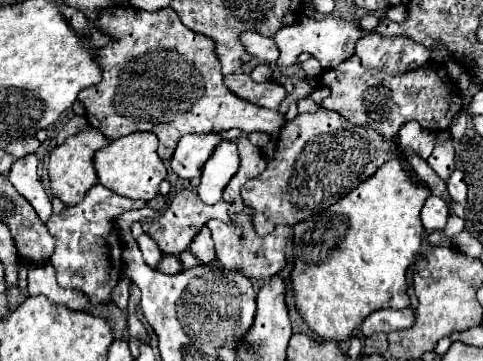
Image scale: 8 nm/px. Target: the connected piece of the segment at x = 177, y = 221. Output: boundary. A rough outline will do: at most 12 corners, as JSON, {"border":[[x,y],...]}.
{"border":[[194,191],[176,193],[164,215],[144,231],[162,253],[180,255],[208,219],[236,227],[226,201],[200,203]]}

